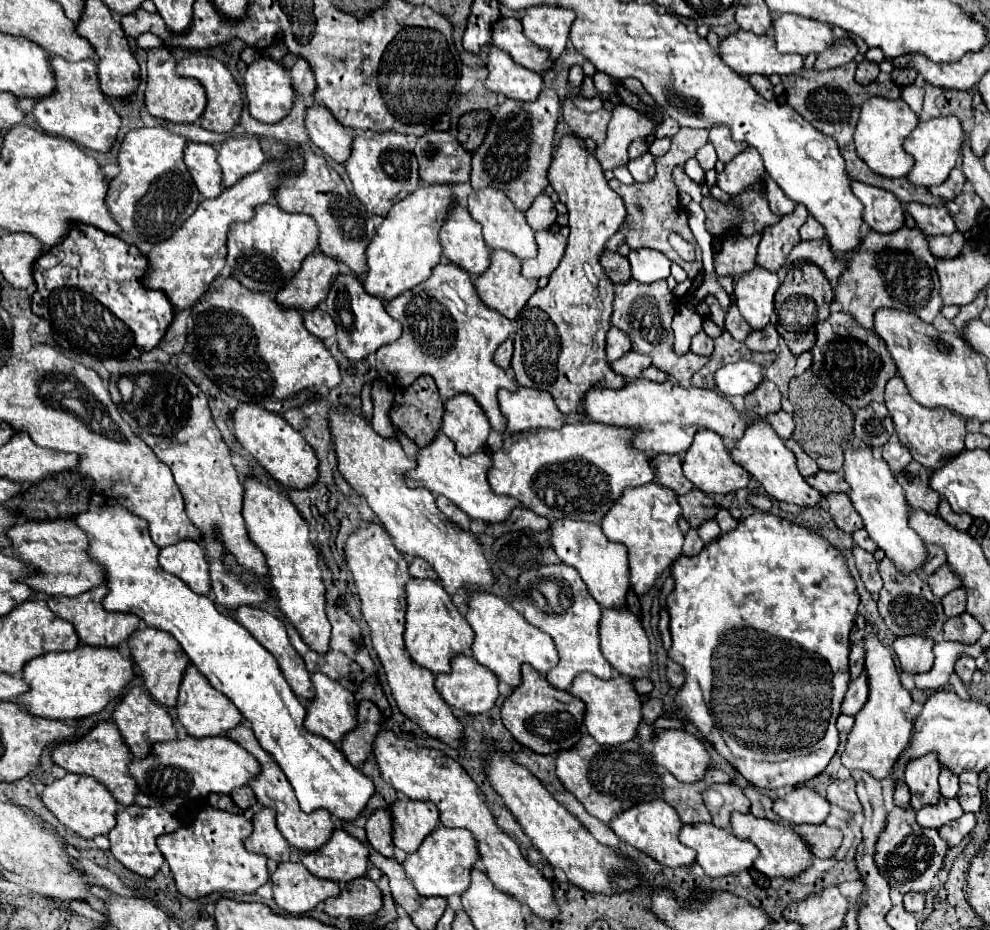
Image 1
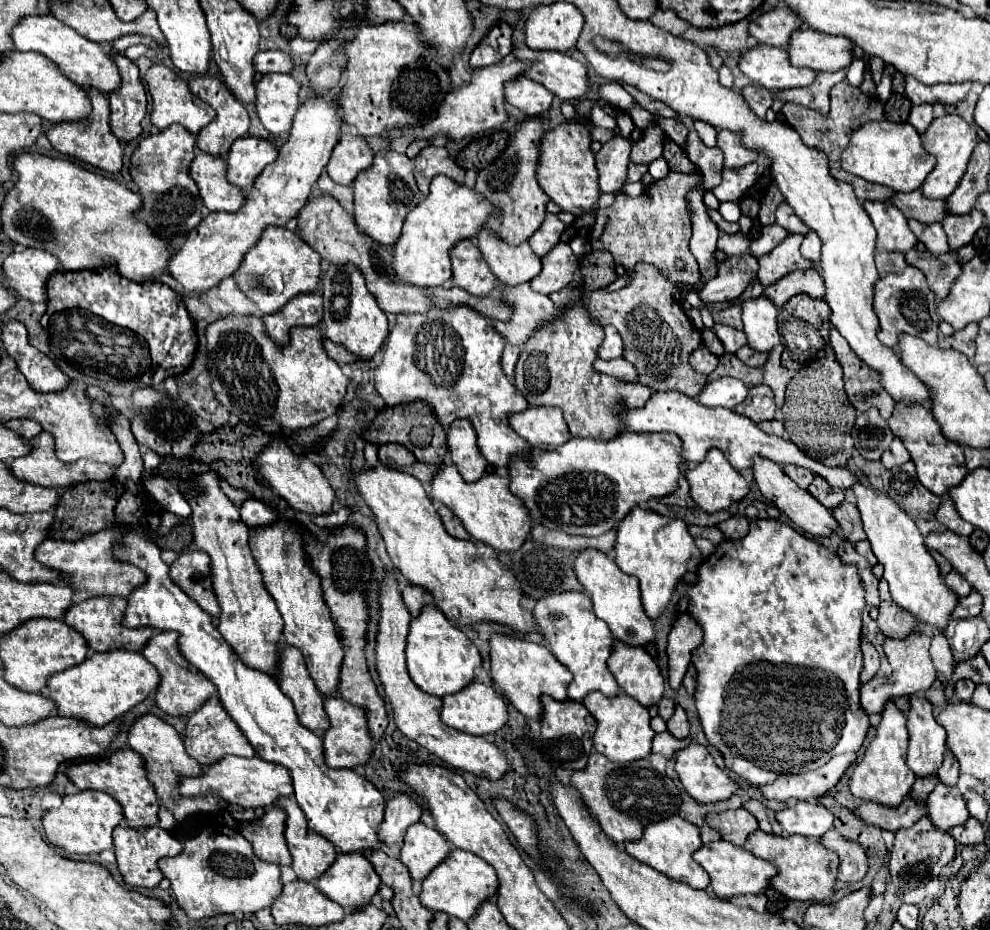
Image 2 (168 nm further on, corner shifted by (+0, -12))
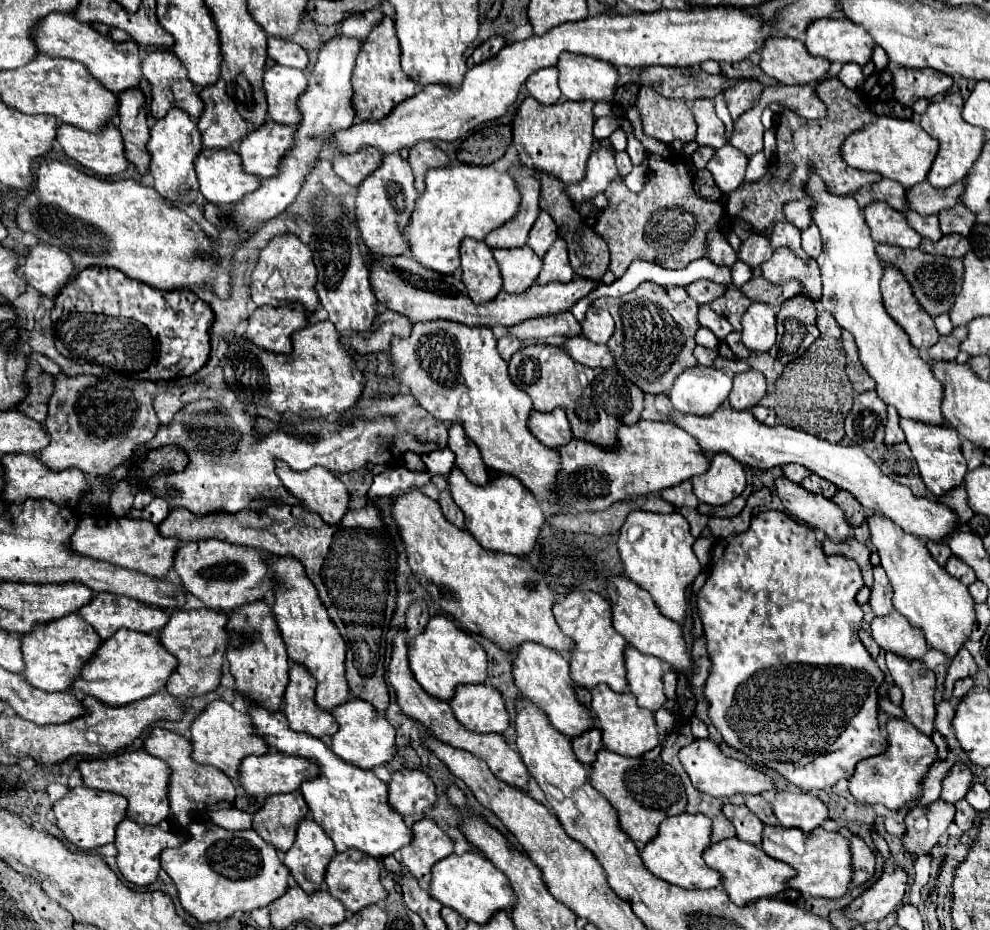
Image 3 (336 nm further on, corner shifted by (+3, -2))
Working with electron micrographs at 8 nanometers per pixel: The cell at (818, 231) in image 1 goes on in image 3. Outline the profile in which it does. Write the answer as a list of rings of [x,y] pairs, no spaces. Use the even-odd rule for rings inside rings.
[[[810,224],[802,232],[802,248],[810,258],[818,258],[820,250],[822,250],[822,238],[820,238],[820,230],[816,224]]]

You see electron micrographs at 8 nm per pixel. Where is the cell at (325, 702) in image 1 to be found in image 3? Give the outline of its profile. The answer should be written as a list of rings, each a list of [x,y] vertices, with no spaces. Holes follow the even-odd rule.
[[[352,698],[340,704],[338,708],[332,708],[330,712],[340,726],[338,732],[332,736],[332,746],[330,746],[338,758],[358,768],[364,768],[364,770],[392,760],[396,730],[388,724],[388,720],[380,712],[376,712],[376,708],[370,702]]]

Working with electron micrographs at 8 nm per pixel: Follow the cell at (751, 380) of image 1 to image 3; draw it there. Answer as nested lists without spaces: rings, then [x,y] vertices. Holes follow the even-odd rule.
[[[694,366],[684,370],[676,380],[670,400],[676,410],[690,414],[712,414],[730,394],[732,378],[718,368]]]

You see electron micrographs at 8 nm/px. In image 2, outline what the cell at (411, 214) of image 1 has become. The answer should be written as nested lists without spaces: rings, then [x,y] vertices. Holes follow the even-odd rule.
[[[435,176],[429,196],[405,218],[403,232],[393,252],[395,278],[419,286],[441,286],[453,274],[449,250],[461,240],[475,238],[481,228],[487,226],[489,216],[497,216],[499,212],[499,206],[491,204],[473,188],[457,184],[447,176]]]

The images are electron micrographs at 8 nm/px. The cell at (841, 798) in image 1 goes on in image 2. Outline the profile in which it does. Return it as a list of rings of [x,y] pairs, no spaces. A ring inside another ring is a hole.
[[[911,796],[903,800],[899,808],[883,808],[879,804],[871,802],[861,802],[857,810],[853,810],[861,820],[867,820],[867,824],[881,826],[883,830],[897,832],[899,828],[909,828],[923,816],[927,816],[927,806],[925,802],[917,802]]]

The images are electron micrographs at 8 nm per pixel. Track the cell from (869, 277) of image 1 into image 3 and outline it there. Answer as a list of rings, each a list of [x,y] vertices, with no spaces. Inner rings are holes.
[[[886,266],[880,288],[886,312],[896,324],[902,326],[912,346],[930,348],[940,334],[934,326],[934,318],[914,298],[904,274],[900,274],[900,270],[896,270],[894,266]]]

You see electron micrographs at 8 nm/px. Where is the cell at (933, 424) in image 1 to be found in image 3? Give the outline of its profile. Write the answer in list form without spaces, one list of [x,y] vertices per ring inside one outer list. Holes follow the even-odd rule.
[[[900,418],[900,426],[902,426],[902,430],[906,434],[906,442],[916,458],[920,476],[922,476],[926,488],[934,496],[946,494],[948,490],[952,490],[964,482],[966,462],[960,452],[958,432],[952,426],[948,426],[948,424],[922,424],[918,420],[908,420],[908,418]]]

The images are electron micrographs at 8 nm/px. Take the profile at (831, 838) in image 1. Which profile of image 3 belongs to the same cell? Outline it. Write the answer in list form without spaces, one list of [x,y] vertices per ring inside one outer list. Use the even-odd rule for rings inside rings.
[[[848,834],[850,840],[850,854],[852,854],[852,882],[856,886],[864,884],[874,874],[874,852],[864,844],[864,840],[858,834]]]

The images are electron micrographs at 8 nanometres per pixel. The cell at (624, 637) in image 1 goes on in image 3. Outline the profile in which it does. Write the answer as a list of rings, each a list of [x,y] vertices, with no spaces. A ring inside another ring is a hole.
[[[626,646],[624,662],[628,688],[636,696],[638,704],[652,712],[662,708],[666,702],[666,696],[662,692],[662,662],[656,656],[642,654],[632,646]]]

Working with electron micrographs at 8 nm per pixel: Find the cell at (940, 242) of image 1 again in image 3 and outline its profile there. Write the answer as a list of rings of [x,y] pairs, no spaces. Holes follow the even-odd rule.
[[[878,244],[876,252],[886,264],[894,264],[904,272],[904,276],[912,286],[914,296],[930,316],[946,314],[952,308],[954,298],[960,292],[960,284],[962,284],[962,258],[924,254],[920,250],[900,250],[898,246],[888,246],[888,244]]]

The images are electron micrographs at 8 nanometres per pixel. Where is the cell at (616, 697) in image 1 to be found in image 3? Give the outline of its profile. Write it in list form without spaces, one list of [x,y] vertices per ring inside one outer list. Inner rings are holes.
[[[598,684],[590,690],[592,694],[592,714],[596,716],[596,724],[602,730],[602,746],[606,750],[612,750],[622,756],[640,756],[660,742],[660,734],[654,722],[654,716],[650,710],[640,708],[636,704],[634,694],[626,692],[614,692],[606,684]]]

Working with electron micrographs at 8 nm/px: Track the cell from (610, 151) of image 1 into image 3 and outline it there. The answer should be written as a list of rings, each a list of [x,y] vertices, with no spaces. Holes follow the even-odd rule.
[[[600,146],[590,154],[584,180],[568,188],[568,194],[572,196],[574,202],[590,200],[598,192],[604,192],[608,188],[608,184],[618,176],[614,156],[616,156],[614,146]]]

